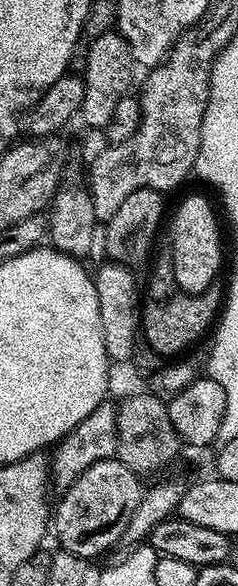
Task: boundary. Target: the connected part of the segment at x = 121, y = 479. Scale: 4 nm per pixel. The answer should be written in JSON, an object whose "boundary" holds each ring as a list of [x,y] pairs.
{"boundary":[[[117,458],[104,459],[95,465],[91,465],[79,476],[78,479],[69,486],[60,496],[61,500],[56,500],[55,510],[51,515],[51,527],[57,530],[57,539],[60,550],[75,557],[93,561],[96,555],[101,555],[104,551],[109,551],[113,546],[120,544],[124,537],[124,530],[130,524],[131,517],[134,516],[136,507],[140,503],[143,494],[142,480],[127,465],[123,465]]]}

